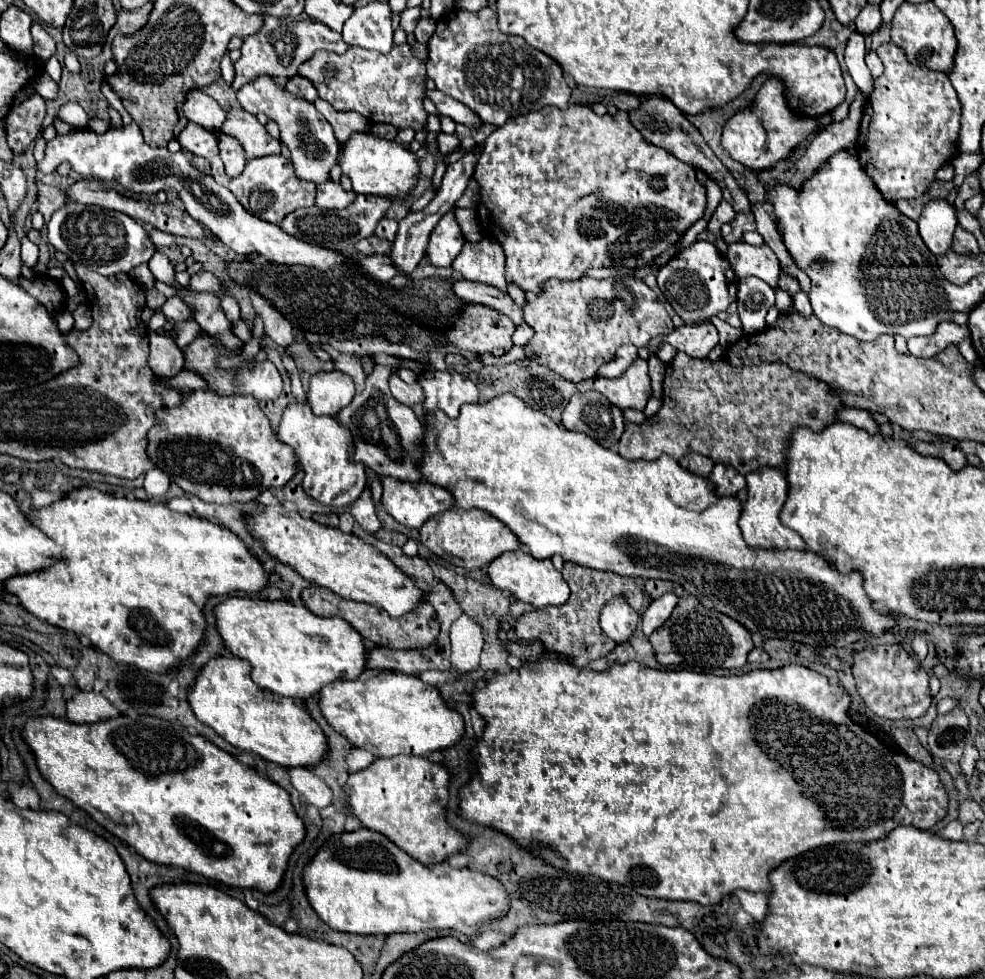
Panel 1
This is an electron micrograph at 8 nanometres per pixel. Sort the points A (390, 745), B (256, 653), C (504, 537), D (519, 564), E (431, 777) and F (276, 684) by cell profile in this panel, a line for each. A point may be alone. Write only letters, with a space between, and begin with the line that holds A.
A
B F
C
D
E

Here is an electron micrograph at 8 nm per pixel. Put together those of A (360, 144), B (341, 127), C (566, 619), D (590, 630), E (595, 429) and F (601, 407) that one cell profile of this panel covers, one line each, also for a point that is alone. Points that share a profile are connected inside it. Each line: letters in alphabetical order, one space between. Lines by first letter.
A
B
C D
E F

